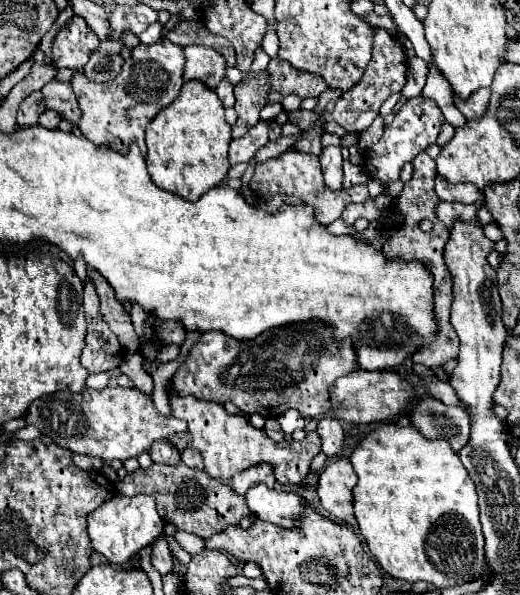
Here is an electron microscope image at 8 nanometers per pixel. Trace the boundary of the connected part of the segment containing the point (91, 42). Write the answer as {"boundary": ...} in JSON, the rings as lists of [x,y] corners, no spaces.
{"boundary":[[[73,16],[53,40],[53,64],[57,68],[79,70],[97,48],[97,34],[85,24],[85,20],[81,20],[81,16]]]}

